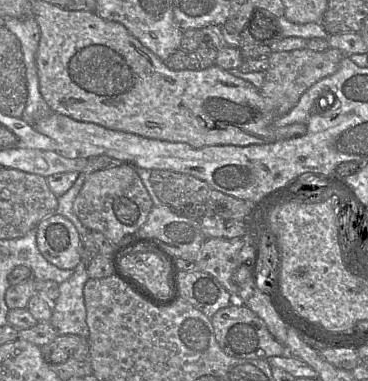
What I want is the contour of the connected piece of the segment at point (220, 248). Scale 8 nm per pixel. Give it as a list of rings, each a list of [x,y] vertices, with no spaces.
[[[236,237],[236,238],[207,238],[198,254],[198,257],[195,261],[195,265],[197,266],[197,270],[207,272],[214,276],[220,284],[230,293],[230,294],[239,294],[238,285],[235,281],[235,275],[234,275],[234,282],[230,281],[230,273],[231,270],[234,271],[234,273],[237,270],[238,267],[238,257],[240,254],[240,251],[242,247],[244,246],[244,237]]]

